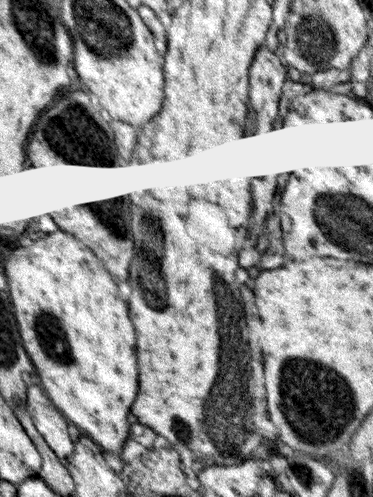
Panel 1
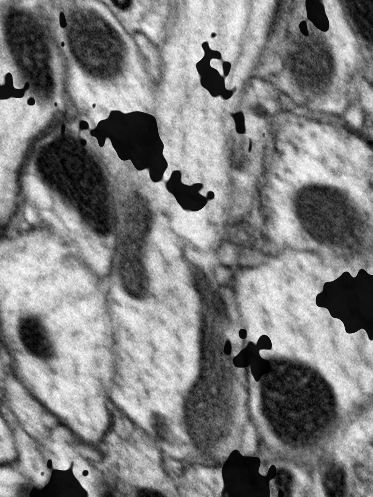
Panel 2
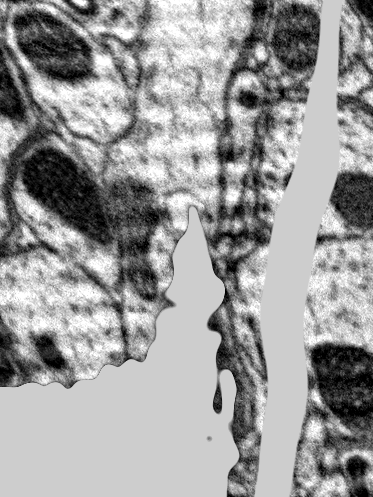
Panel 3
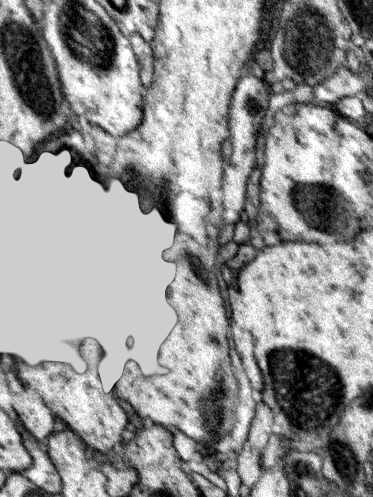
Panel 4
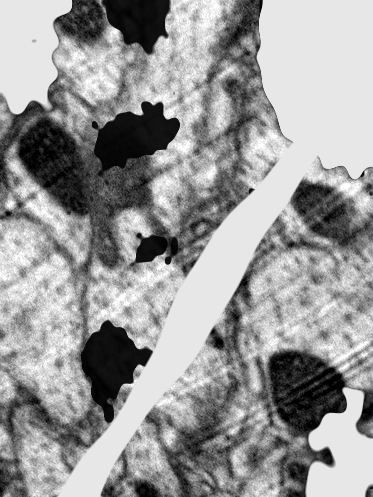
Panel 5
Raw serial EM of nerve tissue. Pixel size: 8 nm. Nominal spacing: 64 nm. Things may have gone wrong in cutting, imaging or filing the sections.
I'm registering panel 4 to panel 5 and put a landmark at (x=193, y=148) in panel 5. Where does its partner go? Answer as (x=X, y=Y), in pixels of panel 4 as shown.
(x=214, y=169)

